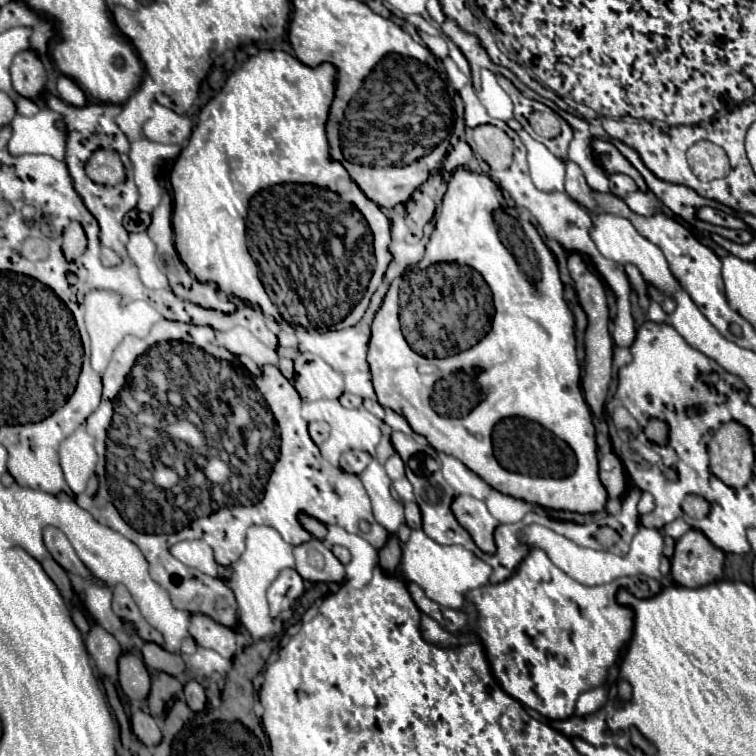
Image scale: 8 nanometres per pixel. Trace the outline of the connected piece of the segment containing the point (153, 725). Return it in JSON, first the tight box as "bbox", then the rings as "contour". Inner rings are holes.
{"bbox":[131,710,161,748],"contour":[[[137,710],[133,716],[131,716],[131,726],[133,726],[133,732],[135,736],[149,748],[157,746],[161,742],[161,730],[157,726],[157,722],[143,710]]]}

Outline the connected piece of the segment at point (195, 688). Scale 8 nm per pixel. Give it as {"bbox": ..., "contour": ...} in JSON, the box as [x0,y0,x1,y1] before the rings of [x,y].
{"bbox":[185,680,207,712],"contour":[[[195,680],[187,682],[187,684],[185,684],[185,700],[187,700],[187,704],[189,704],[189,708],[191,708],[193,712],[203,710],[203,708],[205,708],[205,702],[207,702],[203,686],[197,684]]]}

